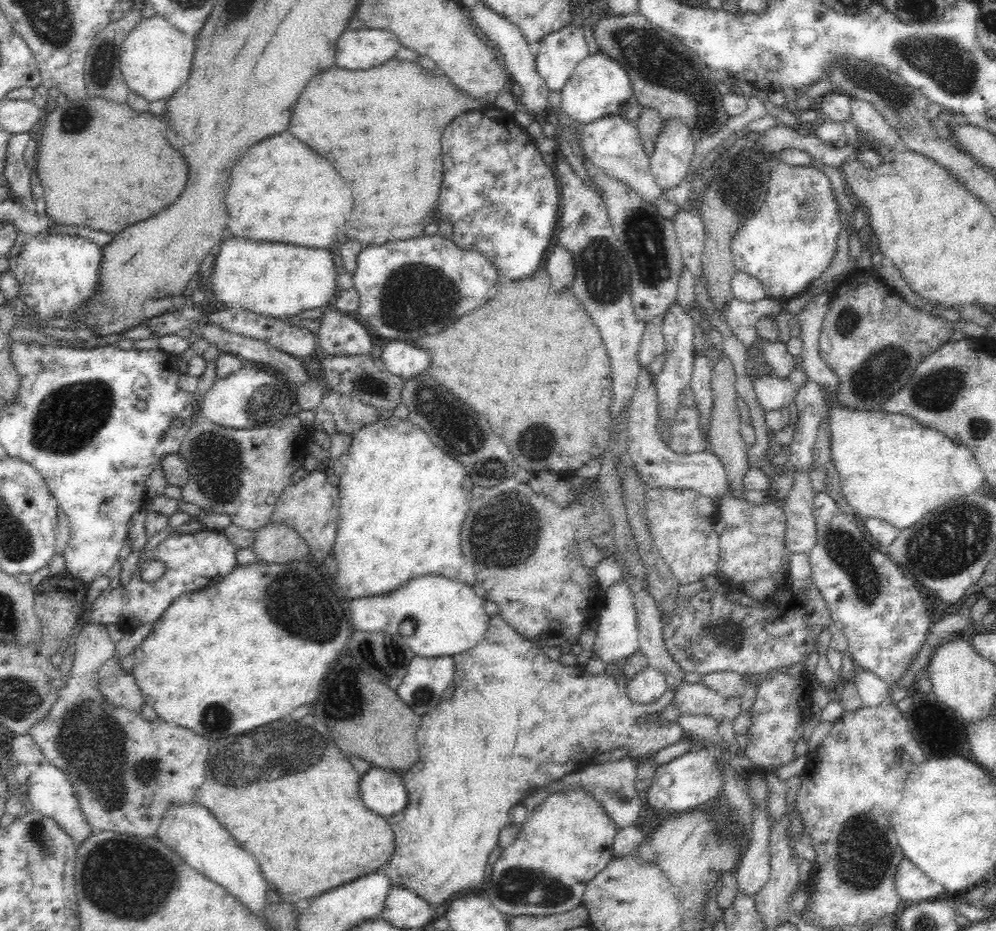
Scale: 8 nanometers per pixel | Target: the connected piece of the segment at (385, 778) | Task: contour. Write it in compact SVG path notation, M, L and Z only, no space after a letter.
M368 767L360 776L358 790L364 807L384 818L396 815L408 804L401 773L387 768Z

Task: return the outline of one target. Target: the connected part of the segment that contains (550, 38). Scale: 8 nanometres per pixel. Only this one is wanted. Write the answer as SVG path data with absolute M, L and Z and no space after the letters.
M568 24L538 41L535 65L550 91L560 91L576 66L588 56L582 25Z

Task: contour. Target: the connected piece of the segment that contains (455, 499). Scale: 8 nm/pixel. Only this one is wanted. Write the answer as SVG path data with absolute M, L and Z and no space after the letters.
M380 415L371 423L363 424L356 432L351 434L351 444L348 450L344 452L337 460L333 462L333 470L338 476L339 484L337 487L341 503L339 506L339 516L337 524L337 533L335 536L335 544L333 546L334 556L338 562L338 576L336 582L342 588L346 598L360 598L363 596L381 595L384 592L390 592L394 588L398 588L400 584L404 584L406 580L423 574L436 573L437 575L446 576L448 579L455 579L462 583L470 582L476 587L477 576L475 569L464 558L463 550L460 544L460 532L466 520L466 514L469 511L470 503L474 500L472 490L473 482L470 475L466 472L462 463L458 462L452 456L447 455L442 448L436 446L431 438L410 419L394 417L390 415Z

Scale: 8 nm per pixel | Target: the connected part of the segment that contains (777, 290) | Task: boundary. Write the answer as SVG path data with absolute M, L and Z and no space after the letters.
M771 160L772 174L762 208L746 218L732 240L732 255L737 270L754 276L766 290L767 297L789 301L820 279L836 254L841 224L832 197L830 181L817 164L790 166Z

